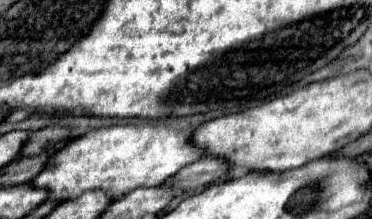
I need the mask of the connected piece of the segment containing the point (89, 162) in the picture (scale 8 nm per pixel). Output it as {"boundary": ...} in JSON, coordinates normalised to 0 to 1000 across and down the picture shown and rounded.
{"boundary":[[[309,566],[191,639],[132,731],[89,840],[126,858],[142,913],[191,913],[228,868],[282,868],[293,895],[325,904],[358,858],[444,831],[540,712],[551,685],[519,658],[519,594],[470,594],[438,566]]]}

